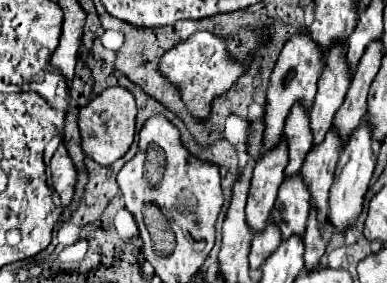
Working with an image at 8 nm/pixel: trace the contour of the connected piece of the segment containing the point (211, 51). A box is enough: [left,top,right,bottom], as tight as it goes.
[160,32,242,118]

